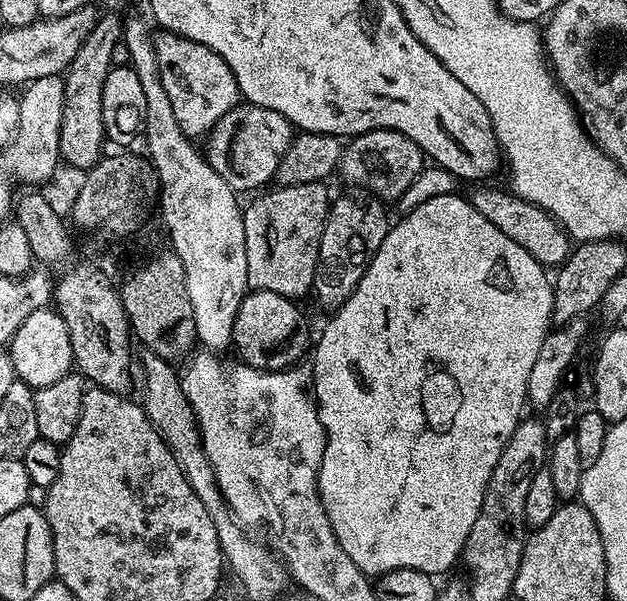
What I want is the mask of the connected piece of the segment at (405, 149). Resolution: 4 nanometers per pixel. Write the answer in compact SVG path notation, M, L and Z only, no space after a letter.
M372 130L350 137L348 142L341 151L339 174L349 181L350 187L367 190L382 200L401 198L414 180L422 177L421 169L427 165L419 144L394 130Z

